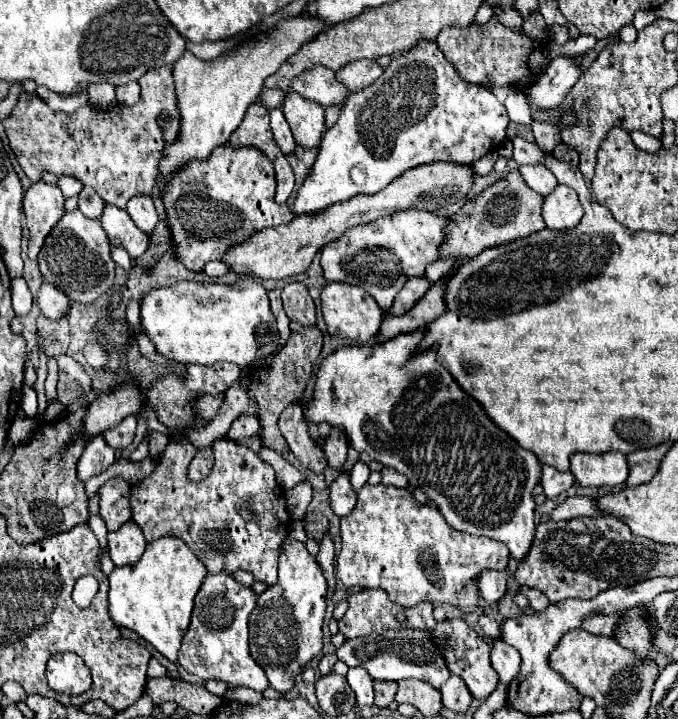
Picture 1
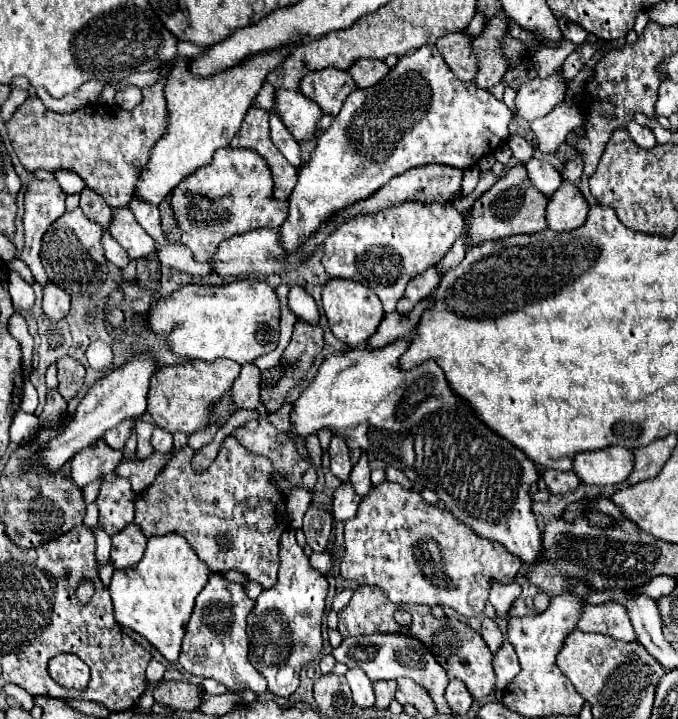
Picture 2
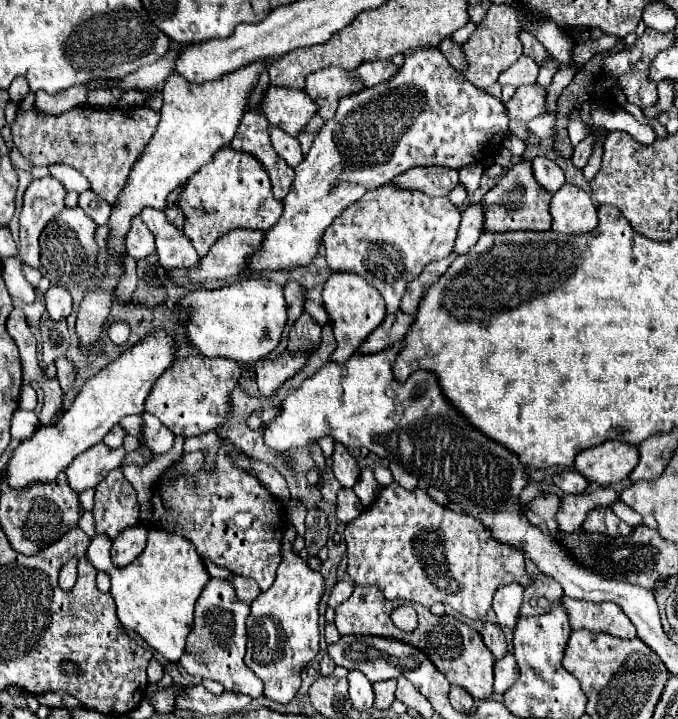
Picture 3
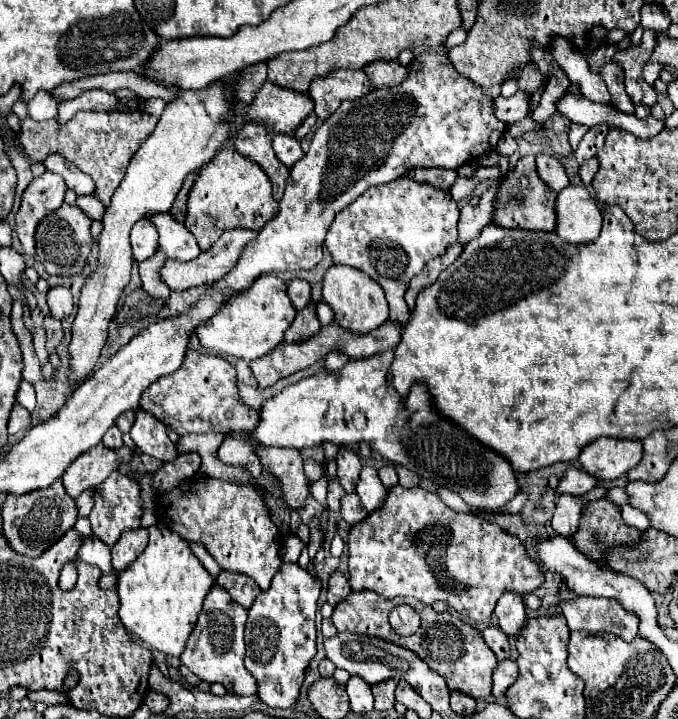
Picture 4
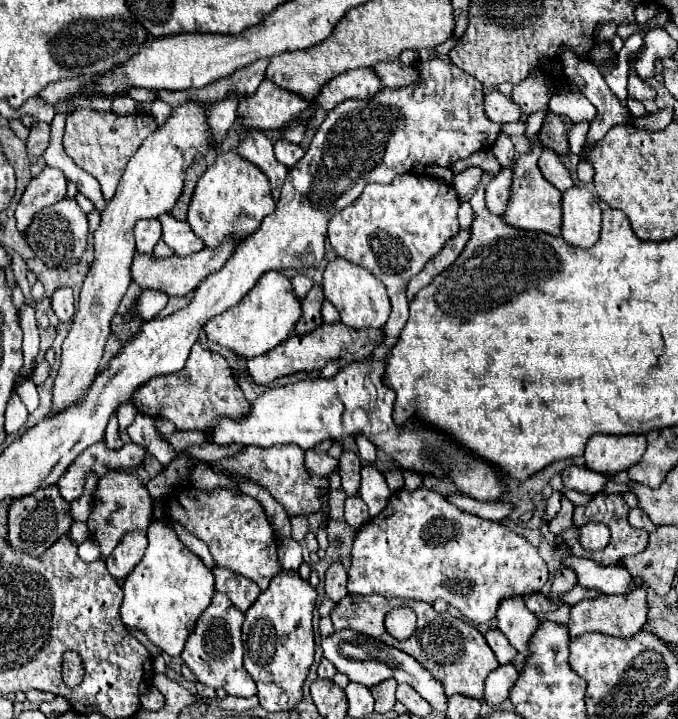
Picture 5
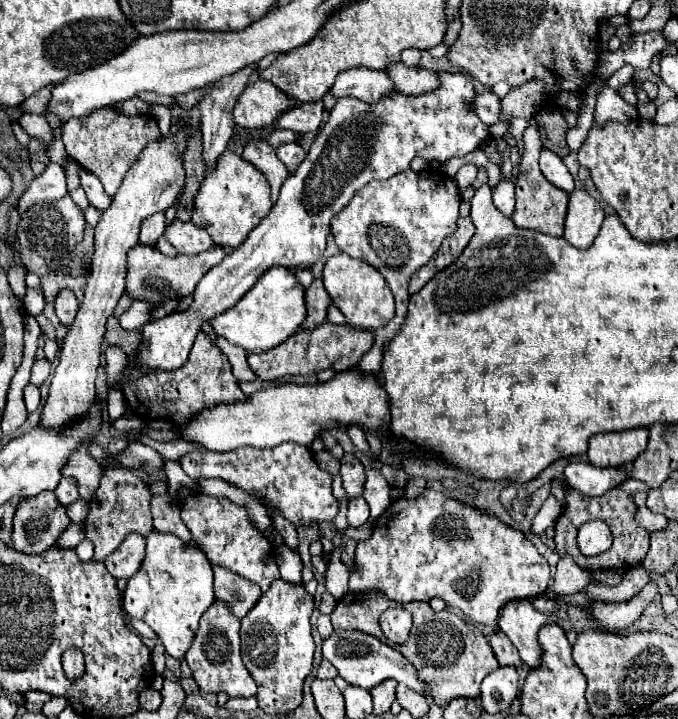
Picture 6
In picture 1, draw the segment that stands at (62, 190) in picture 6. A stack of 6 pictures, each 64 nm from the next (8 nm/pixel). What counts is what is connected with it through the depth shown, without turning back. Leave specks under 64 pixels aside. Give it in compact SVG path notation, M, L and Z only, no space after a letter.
M42 180L32 184L24 194L24 214L30 232L28 258L36 260L44 238L60 220L60 216L64 216L64 196L60 188Z

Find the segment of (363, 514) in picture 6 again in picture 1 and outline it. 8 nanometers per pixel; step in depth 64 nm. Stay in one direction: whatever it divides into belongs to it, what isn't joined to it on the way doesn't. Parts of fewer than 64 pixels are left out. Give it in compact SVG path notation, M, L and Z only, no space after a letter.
M348 472L340 474L338 480L330 486L330 506L336 516L348 516L356 506L356 492L350 484Z

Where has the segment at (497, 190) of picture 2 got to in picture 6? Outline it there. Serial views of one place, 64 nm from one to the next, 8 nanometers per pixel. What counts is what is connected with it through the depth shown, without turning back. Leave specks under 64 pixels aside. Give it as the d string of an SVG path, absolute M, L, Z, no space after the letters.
M530 120L526 132L524 132L524 158L520 162L520 174L516 176L516 212L512 216L512 222L520 228L528 228L528 230L536 230L536 232L544 232L550 236L560 238L564 234L564 218L566 218L566 210L568 210L568 194L560 192L560 188L556 188L554 184L548 184L548 180L544 180L544 176L540 176L540 168L538 168L538 156L542 150L542 142L538 136L538 126L534 120Z

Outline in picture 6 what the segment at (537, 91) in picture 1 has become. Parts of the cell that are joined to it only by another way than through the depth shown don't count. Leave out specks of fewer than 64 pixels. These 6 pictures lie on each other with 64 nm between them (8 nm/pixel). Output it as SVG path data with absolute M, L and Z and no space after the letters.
M490 90L484 94L476 94L474 102L472 102L472 112L476 112L476 116L480 116L480 120L484 124L496 124L500 122L500 100L496 94L492 94Z

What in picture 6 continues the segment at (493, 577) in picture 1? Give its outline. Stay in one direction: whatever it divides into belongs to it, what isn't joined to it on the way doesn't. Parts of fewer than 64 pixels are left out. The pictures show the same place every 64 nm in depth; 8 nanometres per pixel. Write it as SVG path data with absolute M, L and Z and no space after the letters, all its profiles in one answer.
M512 600L500 612L500 630L514 642L522 662L538 668L542 656L538 630L550 622L566 619L567 614L568 604L560 604L552 614L546 614L538 612L530 600Z

